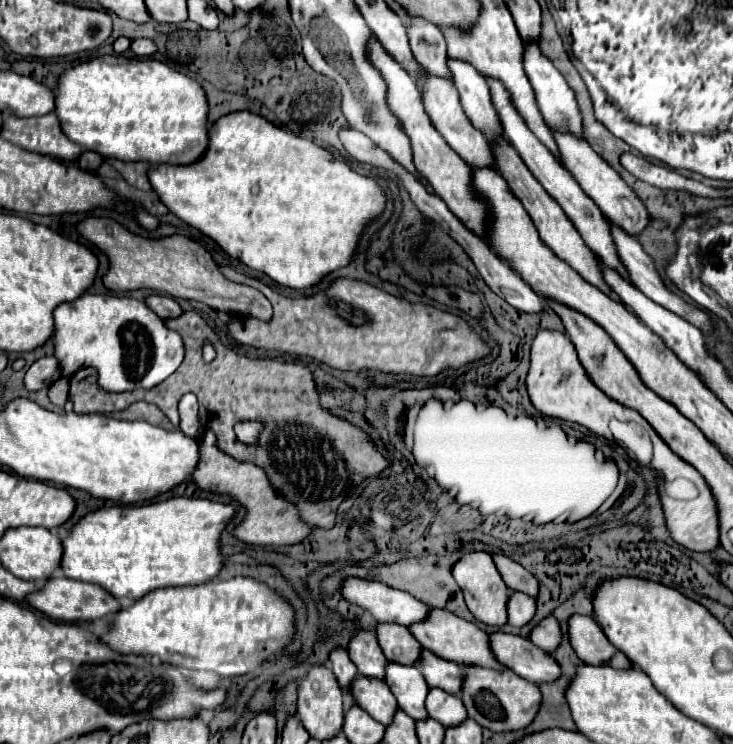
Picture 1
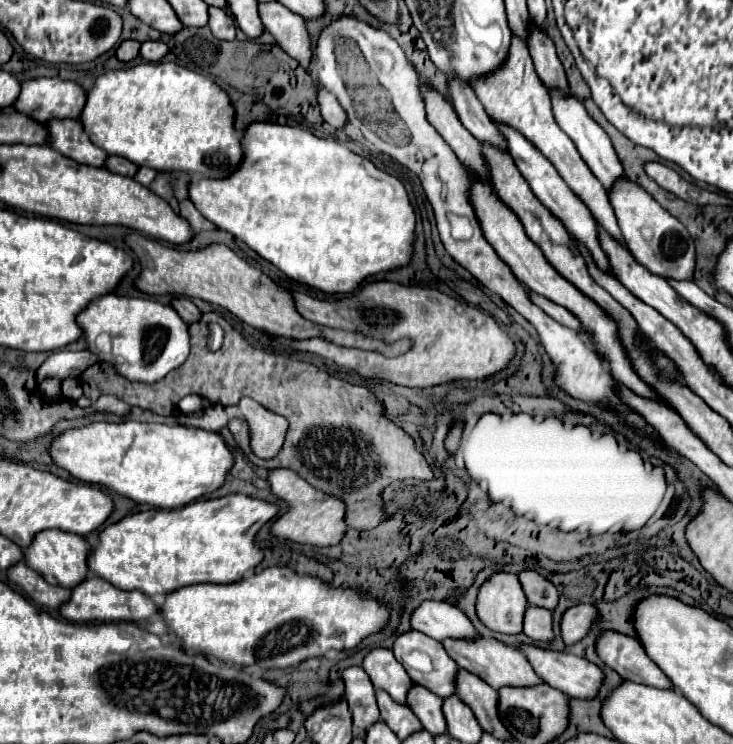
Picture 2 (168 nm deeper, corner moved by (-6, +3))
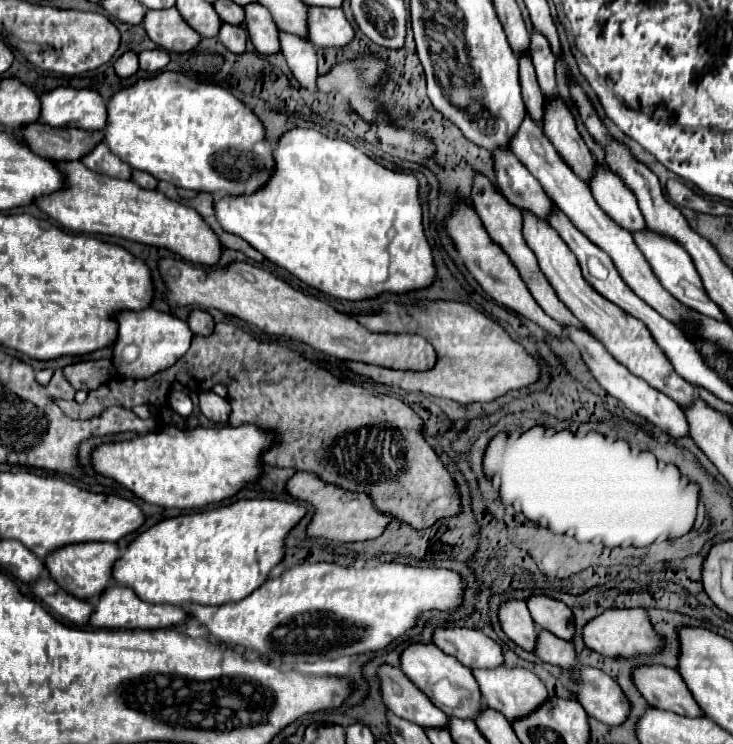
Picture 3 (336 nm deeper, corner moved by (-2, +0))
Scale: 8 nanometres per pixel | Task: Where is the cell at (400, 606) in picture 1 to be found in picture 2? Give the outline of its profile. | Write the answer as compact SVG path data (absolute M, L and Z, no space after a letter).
M422 601L410 615L410 627L426 633L428 637L442 641L446 637L470 637L474 639L478 631L470 619L448 601Z

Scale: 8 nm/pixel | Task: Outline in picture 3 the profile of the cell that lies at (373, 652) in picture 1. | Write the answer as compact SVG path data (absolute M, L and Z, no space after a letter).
M382 666L378 672L382 698L392 714L422 728L448 728L448 716L436 708L398 668Z

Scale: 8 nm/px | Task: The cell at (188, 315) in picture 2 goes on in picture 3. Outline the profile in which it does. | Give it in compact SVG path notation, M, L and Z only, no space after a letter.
M194 310L190 316L188 316L188 326L194 334L200 334L200 336L210 336L214 332L214 318L210 316L210 312L206 310Z

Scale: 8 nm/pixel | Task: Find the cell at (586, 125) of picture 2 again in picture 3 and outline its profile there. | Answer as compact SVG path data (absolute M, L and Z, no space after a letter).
M608 166L596 168L590 190L594 194L596 204L624 230L634 234L646 228L636 196L632 194L632 190L628 190L628 186L614 172L610 172Z

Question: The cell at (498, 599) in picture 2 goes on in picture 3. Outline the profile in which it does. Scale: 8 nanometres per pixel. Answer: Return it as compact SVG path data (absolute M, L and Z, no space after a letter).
M510 600L504 602L500 608L500 622L504 632L526 652L534 652L536 648L536 636L538 628L526 608L526 602L522 600Z

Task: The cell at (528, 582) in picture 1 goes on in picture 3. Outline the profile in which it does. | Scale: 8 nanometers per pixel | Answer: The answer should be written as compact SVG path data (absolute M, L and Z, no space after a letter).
M532 596L528 600L528 610L542 630L548 630L558 638L572 642L576 634L574 616L564 602L558 602L548 596Z

